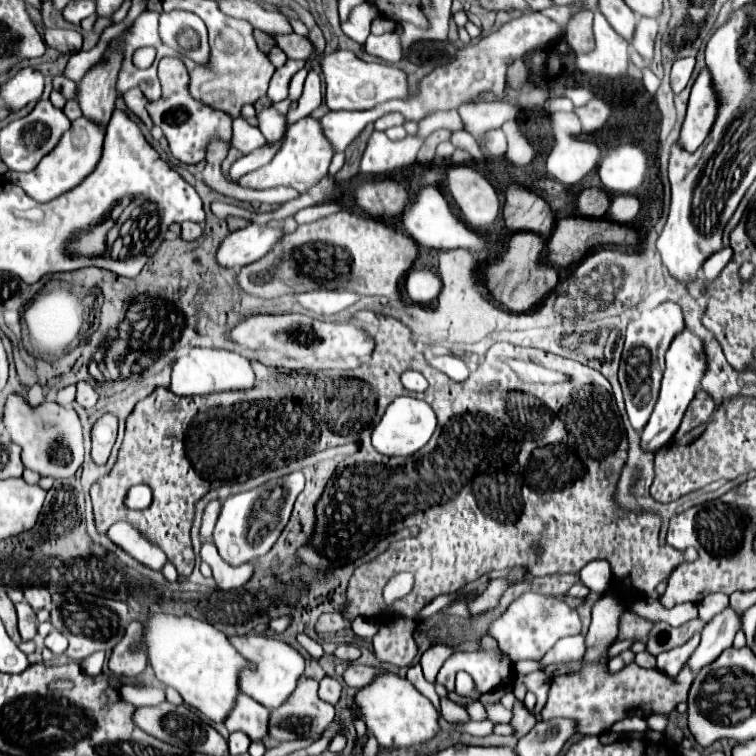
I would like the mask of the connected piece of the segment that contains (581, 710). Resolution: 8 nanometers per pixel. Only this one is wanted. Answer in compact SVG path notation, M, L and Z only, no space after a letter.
M602 596L593 606L590 628L586 634L586 652L582 658L582 670L554 676L550 680L548 700L540 713L543 720L550 718L578 718L578 732L582 734L602 734L614 722L626 718L636 710L636 716L662 714L668 716L680 702L686 702L694 672L684 668L678 676L668 676L656 668L640 668L638 664L628 664L620 672L608 672L608 648L618 636L618 620L624 606L612 598Z

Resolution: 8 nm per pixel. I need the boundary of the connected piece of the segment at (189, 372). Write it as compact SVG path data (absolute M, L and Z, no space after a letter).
M192 348L188 354L180 356L172 366L172 382L170 390L178 396L196 396L196 394L210 394L210 392L224 392L224 390L240 390L252 386L252 378L246 370L250 362L230 350L214 350L214 348Z

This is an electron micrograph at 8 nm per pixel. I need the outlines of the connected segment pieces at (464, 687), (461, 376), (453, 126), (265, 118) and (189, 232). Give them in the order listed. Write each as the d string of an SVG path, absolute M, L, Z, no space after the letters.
M466 674L468 678L464 680L464 682L458 682L456 680L456 688L454 688L454 692L458 694L458 696L462 696L462 698L470 698L470 700L478 700L480 698L480 694L476 692L476 686L474 686L474 680L470 678L470 674Z
M436 356L436 358L428 358L428 364L432 364L434 368L438 368L440 372L448 374L452 380L466 380L468 378L468 368L464 364L462 358L458 356Z
M448 110L448 112L434 112L430 116L426 116L424 120L418 122L418 132L416 136L420 138L428 138L434 130L438 128L448 128L448 130L460 130L464 128L462 126L462 120L458 116L456 110Z
M272 106L256 112L256 120L258 120L258 130L262 132L262 136L264 136L268 142L280 140L280 136L284 134L286 116L280 116Z
M184 222L182 224L182 238L184 240L196 240L202 234L202 226L196 222Z

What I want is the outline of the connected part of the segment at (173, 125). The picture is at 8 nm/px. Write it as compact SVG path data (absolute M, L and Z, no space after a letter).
M162 58L158 66L158 76L162 84L162 96L156 102L148 102L148 114L168 138L174 158L184 164L198 164L206 160L206 150L212 140L232 144L232 118L226 112L212 110L210 106L192 98L192 94L188 92L190 76L180 58Z

